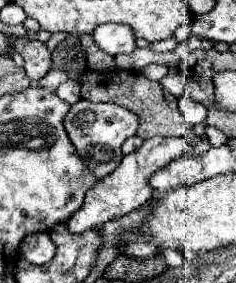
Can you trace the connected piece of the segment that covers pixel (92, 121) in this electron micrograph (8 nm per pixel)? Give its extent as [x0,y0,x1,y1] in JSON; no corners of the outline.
[64,100,138,178]

